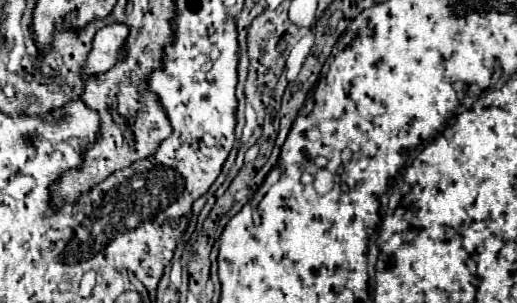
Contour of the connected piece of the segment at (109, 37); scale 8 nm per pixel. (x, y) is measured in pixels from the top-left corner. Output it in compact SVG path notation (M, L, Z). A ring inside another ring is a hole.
M119 23L103 27L95 35L93 49L91 49L89 57L87 57L87 65L85 65L83 77L91 77L95 73L103 73L111 65L115 65L115 61L123 53L123 41L125 41L127 33L129 33L129 29L125 25L119 25Z

